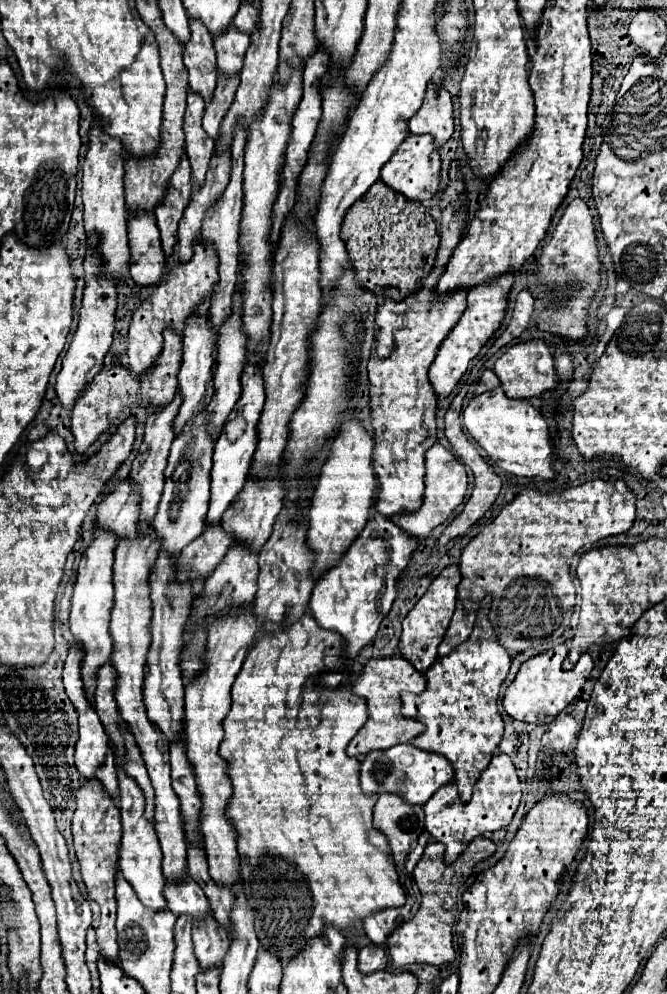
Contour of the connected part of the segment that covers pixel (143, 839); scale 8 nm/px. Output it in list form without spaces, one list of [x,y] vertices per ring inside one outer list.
[[[118,772],[118,784],[120,784],[120,814],[122,814],[122,844],[120,844],[120,872],[130,882],[134,892],[138,894],[140,902],[146,908],[152,910],[166,910],[166,878],[162,876],[162,852],[158,848],[158,836],[154,836],[154,828],[150,822],[144,820],[144,794],[138,788],[138,784],[126,776],[124,772]]]

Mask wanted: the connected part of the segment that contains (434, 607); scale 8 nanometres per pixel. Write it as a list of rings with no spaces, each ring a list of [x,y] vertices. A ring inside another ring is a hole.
[[[450,566],[456,568],[454,574],[450,576],[438,576],[430,588],[426,590],[426,594],[416,602],[416,606],[408,612],[408,616],[402,622],[402,636],[400,636],[400,652],[402,656],[420,672],[426,672],[438,658],[436,648],[450,624],[452,612],[454,612],[454,604],[456,604],[456,586],[460,582],[460,572],[458,566]]]

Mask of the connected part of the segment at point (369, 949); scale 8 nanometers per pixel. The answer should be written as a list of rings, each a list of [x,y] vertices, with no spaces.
[[[368,944],[358,952],[358,970],[362,974],[372,974],[378,970],[384,970],[388,964],[386,950],[378,948],[376,944]]]

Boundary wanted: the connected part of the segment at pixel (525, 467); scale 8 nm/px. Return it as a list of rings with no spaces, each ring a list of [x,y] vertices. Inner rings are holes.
[[[498,386],[490,392],[474,396],[468,402],[468,406],[464,408],[464,426],[468,434],[482,446],[496,468],[516,476],[554,478],[554,470],[550,466],[550,430],[542,412],[536,410],[528,400],[512,400]]]

